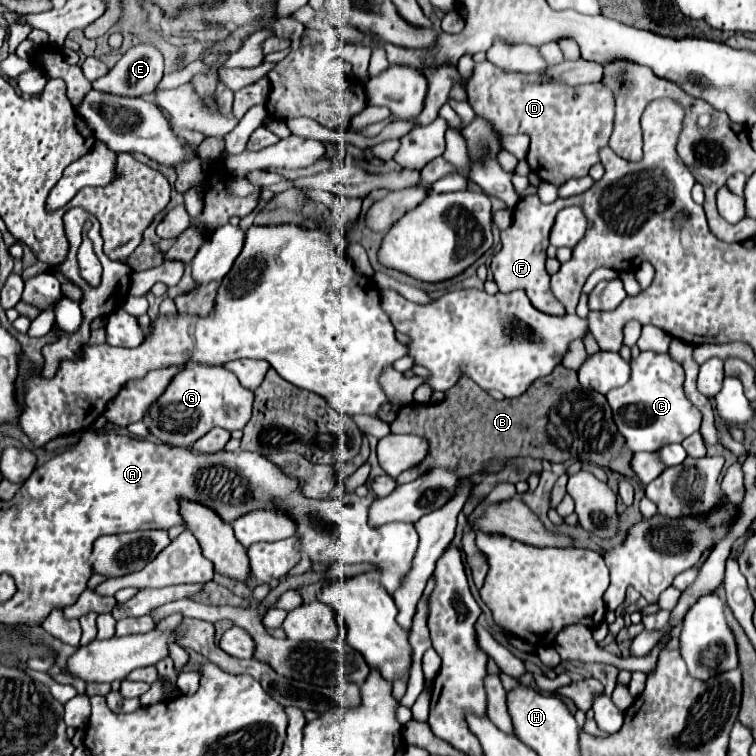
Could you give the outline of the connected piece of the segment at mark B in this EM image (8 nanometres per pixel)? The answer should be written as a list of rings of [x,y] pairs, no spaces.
[[[558,364],[558,366],[552,370],[552,374],[548,374],[548,376],[544,376],[544,378],[536,380],[536,382],[528,388],[528,392],[522,394],[520,398],[510,398],[510,400],[504,398],[504,400],[500,400],[500,402],[498,402],[498,400],[492,400],[492,398],[490,398],[484,390],[480,390],[480,386],[476,386],[470,378],[462,378],[458,384],[454,384],[454,386],[446,392],[446,400],[440,402],[440,404],[434,404],[434,406],[422,406],[422,404],[402,406],[398,418],[390,424],[390,428],[392,428],[392,434],[416,434],[416,436],[422,436],[422,438],[426,438],[426,440],[430,442],[430,452],[428,452],[428,456],[426,456],[418,466],[414,466],[414,468],[402,472],[402,474],[396,478],[400,484],[402,484],[402,482],[412,482],[414,478],[418,478],[418,476],[422,476],[422,474],[426,474],[426,472],[430,472],[430,470],[434,470],[434,468],[450,468],[450,470],[454,470],[454,472],[460,474],[460,476],[472,476],[472,474],[476,474],[476,472],[480,472],[480,470],[498,472],[498,470],[502,470],[502,468],[506,466],[506,462],[508,462],[510,458],[516,458],[516,456],[532,456],[532,458],[540,458],[540,460],[548,460],[548,462],[566,462],[566,460],[592,462],[592,464],[598,464],[598,466],[606,466],[606,468],[610,468],[610,470],[614,470],[614,472],[620,472],[622,476],[626,476],[626,478],[630,478],[630,480],[634,480],[634,482],[638,482],[638,484],[642,486],[640,478],[638,478],[638,476],[632,472],[632,468],[630,468],[630,462],[632,462],[634,452],[628,450],[624,436],[618,432],[618,428],[616,428],[614,420],[612,420],[612,410],[610,410],[606,398],[604,398],[602,394],[594,392],[594,390],[584,390],[584,388],[580,388],[580,382],[578,382],[576,372],[564,368],[562,364]]]

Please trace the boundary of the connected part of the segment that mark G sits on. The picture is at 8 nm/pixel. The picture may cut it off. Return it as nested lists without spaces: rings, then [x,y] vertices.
[[[194,366],[178,372],[146,418],[150,434],[172,446],[192,446],[214,426],[228,432],[242,430],[252,416],[254,392],[240,386],[238,378],[222,366]]]

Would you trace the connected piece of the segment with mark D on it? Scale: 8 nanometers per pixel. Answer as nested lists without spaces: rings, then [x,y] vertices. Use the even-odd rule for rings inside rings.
[[[488,60],[476,64],[472,78],[466,82],[468,102],[474,112],[492,124],[498,134],[528,134],[530,150],[526,162],[540,180],[562,186],[570,178],[588,174],[598,158],[598,150],[608,146],[612,134],[614,102],[612,92],[602,84],[562,86],[544,84],[538,74],[508,74]]]

